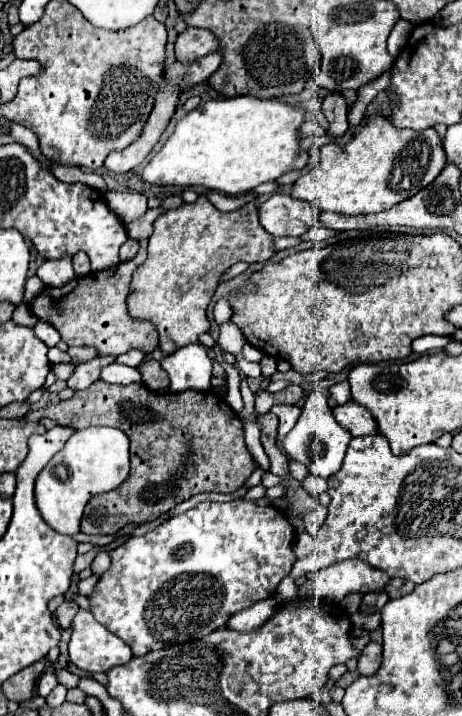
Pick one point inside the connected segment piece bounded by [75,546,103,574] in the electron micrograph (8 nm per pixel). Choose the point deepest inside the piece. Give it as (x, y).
(82, 562)

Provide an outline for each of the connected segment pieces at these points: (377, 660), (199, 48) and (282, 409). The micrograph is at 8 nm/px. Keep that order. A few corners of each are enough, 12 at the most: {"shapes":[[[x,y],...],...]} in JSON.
{"shapes":[[[369,642],[359,656],[357,672],[373,676],[381,666],[381,644]],[[187,28],[175,40],[181,64],[218,50],[209,30]],[[277,404],[271,412],[279,418],[277,444],[293,430],[299,408]]]}

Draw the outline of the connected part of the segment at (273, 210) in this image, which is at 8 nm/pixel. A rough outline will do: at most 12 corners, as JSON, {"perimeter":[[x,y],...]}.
{"perimeter":[[287,194],[257,210],[273,236],[301,236],[317,226],[317,210]]}

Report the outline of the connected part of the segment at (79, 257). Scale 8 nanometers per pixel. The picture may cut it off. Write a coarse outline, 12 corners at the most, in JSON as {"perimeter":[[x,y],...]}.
{"perimeter":[[85,252],[73,256],[77,276],[89,274],[89,256]]}

